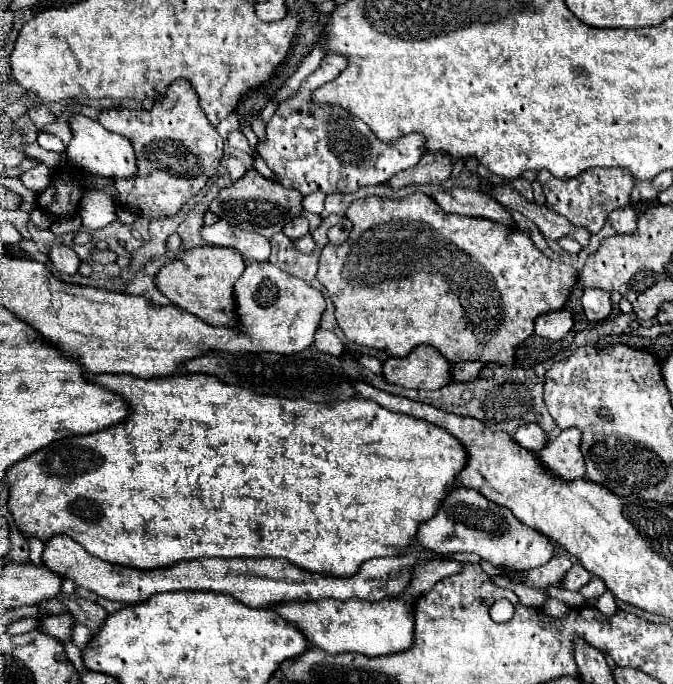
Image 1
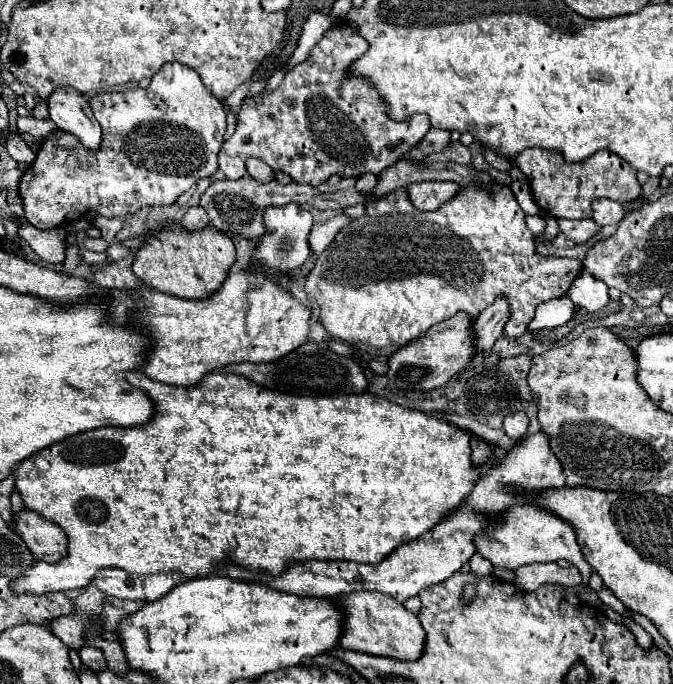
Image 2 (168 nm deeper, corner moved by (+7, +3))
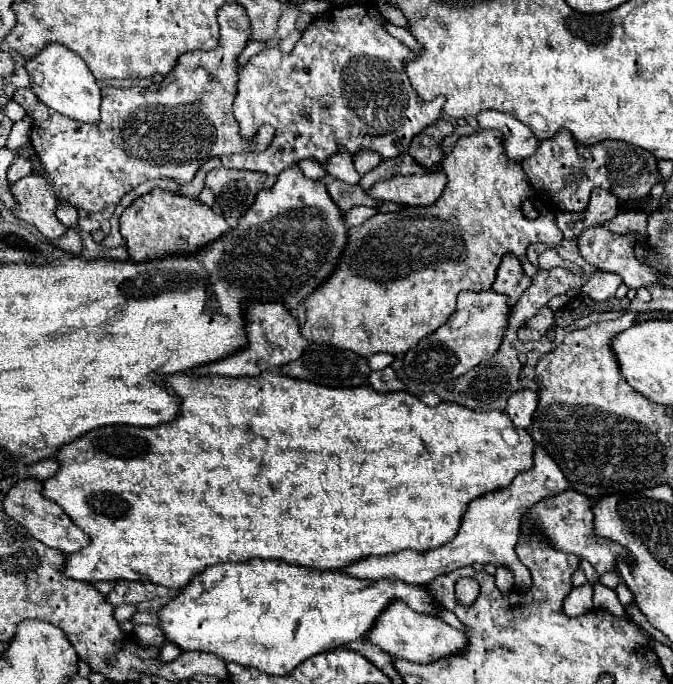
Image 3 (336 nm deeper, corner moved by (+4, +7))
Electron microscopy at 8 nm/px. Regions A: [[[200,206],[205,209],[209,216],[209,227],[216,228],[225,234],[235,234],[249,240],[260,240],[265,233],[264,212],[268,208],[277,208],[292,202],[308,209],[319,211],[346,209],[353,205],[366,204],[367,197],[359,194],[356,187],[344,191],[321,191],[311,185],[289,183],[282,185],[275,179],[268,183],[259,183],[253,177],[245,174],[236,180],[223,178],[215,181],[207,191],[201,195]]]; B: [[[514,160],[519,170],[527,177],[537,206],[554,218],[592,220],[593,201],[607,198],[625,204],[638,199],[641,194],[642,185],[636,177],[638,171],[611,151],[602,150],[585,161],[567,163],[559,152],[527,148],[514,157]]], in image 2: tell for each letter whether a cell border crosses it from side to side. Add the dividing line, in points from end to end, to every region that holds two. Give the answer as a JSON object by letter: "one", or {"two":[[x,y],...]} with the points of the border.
{"A":"one","B":"one"}

